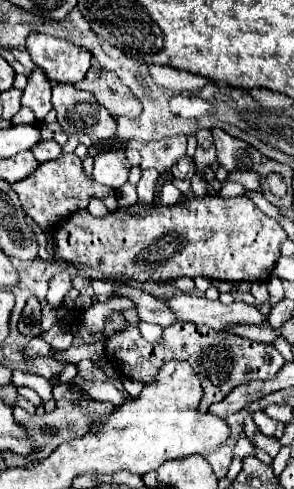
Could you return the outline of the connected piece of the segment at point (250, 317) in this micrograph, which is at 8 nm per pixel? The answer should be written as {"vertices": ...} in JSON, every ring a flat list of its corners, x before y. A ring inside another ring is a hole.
{"vertices":[[177,292,171,298,163,298,175,312,177,320,189,320,193,324,207,324,215,330,227,330,233,324,263,324,265,314,247,302,233,302,223,306,211,302,205,296,193,296],[239,320,239,322,237,322]]}

